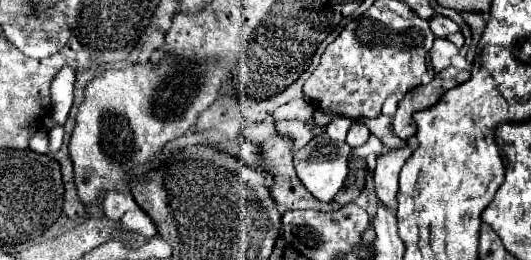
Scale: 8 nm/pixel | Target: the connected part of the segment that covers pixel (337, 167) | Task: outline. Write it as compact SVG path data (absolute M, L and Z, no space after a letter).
M323 136L313 138L305 148L295 152L295 172L303 186L319 200L319 202L331 202L333 196L341 190L347 178L347 164L349 164L349 152L351 148L345 142L333 142L325 140Z

